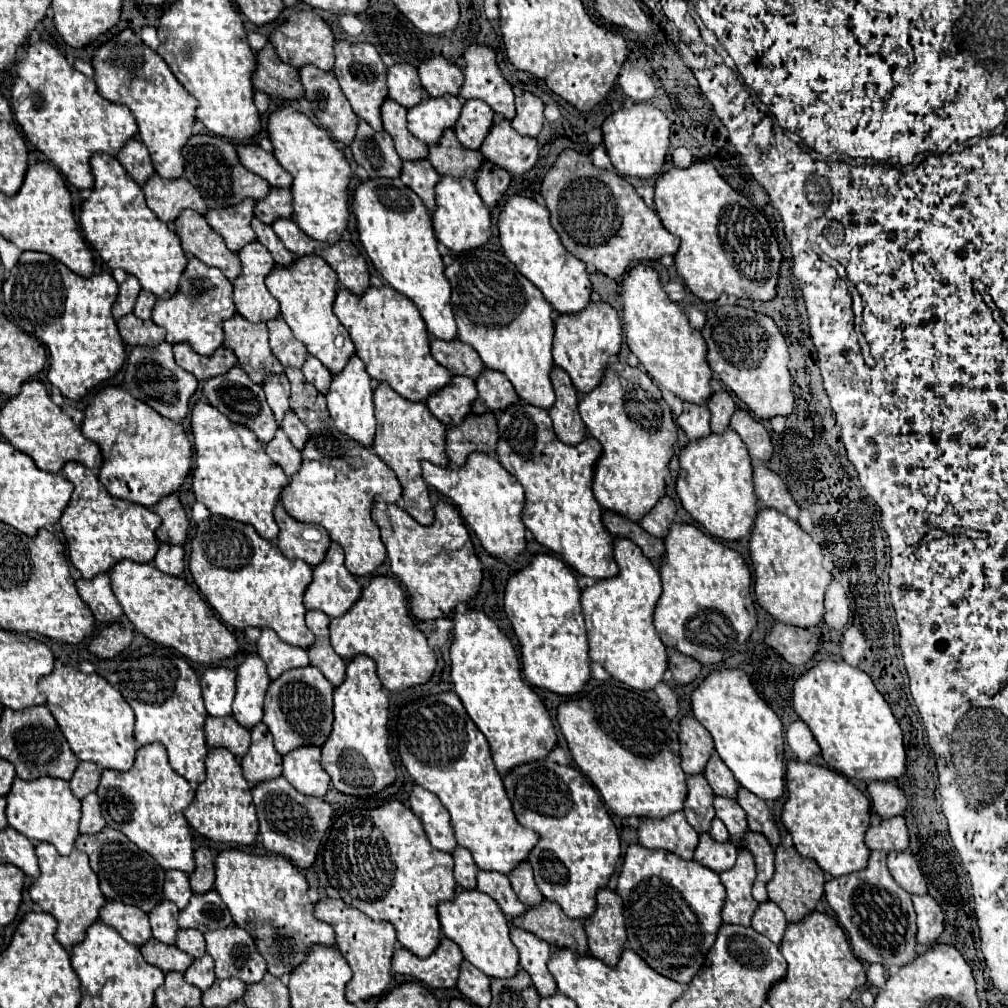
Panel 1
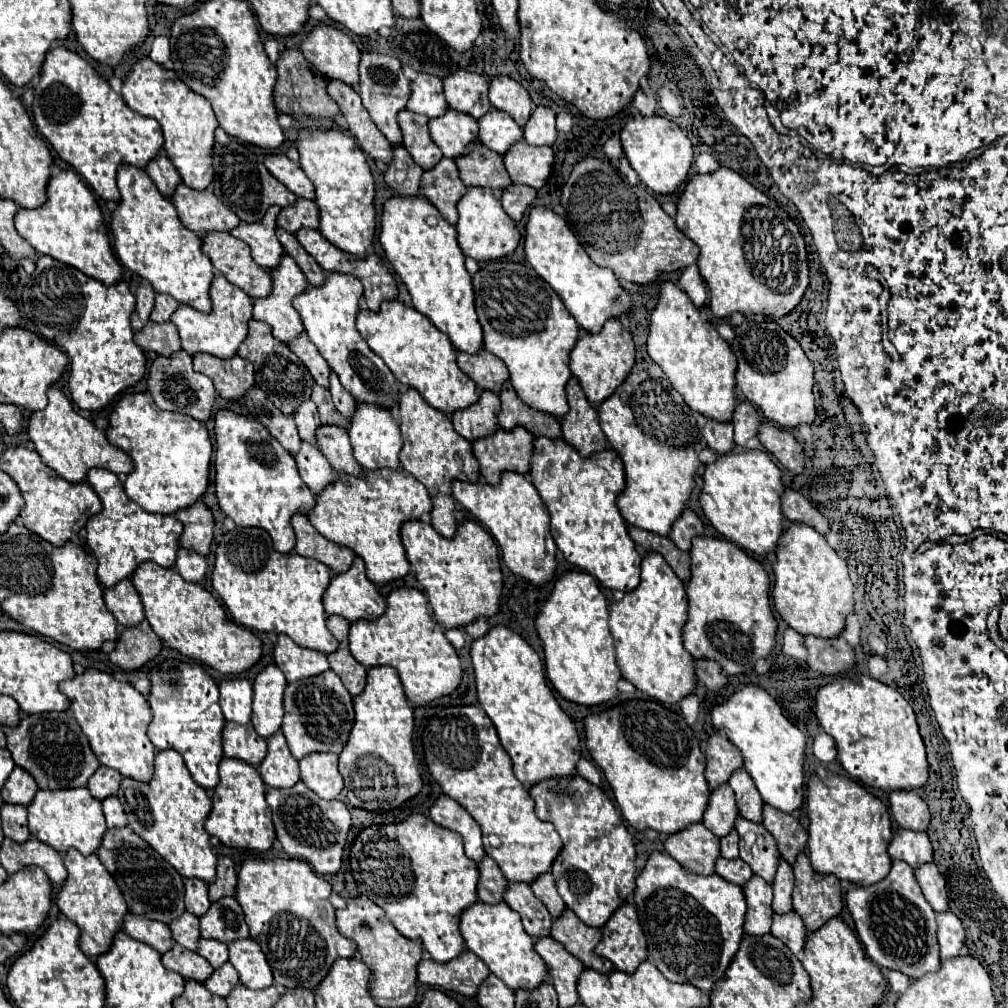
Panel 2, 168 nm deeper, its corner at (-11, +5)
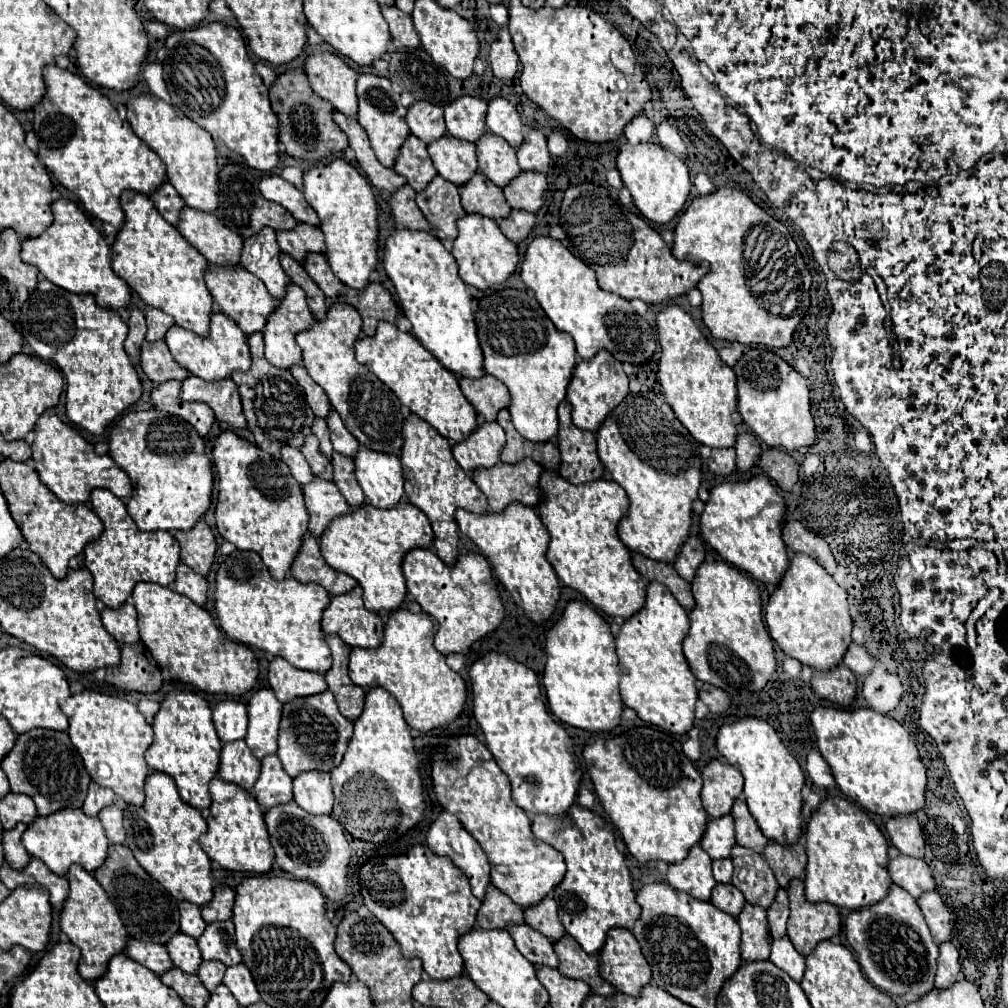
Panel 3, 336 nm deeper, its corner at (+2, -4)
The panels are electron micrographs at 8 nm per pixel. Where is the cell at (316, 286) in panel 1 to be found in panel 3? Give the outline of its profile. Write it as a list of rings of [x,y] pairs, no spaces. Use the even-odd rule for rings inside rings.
[[[332,303],[324,319],[314,319],[312,327],[296,333],[302,349],[302,365],[310,377],[326,391],[330,403],[340,413],[348,431],[374,451],[398,455],[402,447],[402,421],[406,413],[398,397],[354,357],[354,341],[362,329],[358,311],[348,303]]]

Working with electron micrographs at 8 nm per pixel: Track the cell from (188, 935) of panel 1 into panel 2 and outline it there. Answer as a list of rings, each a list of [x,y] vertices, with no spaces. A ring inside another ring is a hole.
[[[201,938],[197,952],[199,952],[213,968],[221,968],[221,966],[227,962],[227,958],[229,958],[229,948],[227,948],[227,944],[213,942],[213,940],[207,940],[207,938]]]

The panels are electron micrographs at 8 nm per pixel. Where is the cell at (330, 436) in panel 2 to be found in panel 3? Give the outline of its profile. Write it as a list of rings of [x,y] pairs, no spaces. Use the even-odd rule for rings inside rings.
[[[334,453],[332,455],[332,469],[334,469],[334,483],[338,487],[338,491],[344,495],[344,499],[348,501],[350,507],[358,507],[360,503],[364,503],[364,493],[360,491],[352,471],[354,471],[354,463],[352,459],[348,459],[346,455]]]

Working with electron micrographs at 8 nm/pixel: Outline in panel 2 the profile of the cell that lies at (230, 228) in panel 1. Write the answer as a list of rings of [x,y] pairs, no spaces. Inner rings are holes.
[[[271,206],[263,218],[263,222],[255,222],[255,224],[247,224],[241,222],[231,234],[237,236],[239,240],[243,240],[245,244],[251,246],[251,254],[253,260],[267,268],[267,270],[275,270],[285,254],[281,242],[277,240],[277,214],[281,212],[281,208]]]

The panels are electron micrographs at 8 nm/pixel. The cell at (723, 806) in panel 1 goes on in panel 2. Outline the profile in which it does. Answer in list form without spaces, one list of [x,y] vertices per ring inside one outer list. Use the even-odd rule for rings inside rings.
[[[737,818],[737,826],[735,830],[739,832],[739,836],[743,838],[745,832],[755,832],[757,836],[757,842],[753,844],[751,852],[747,854],[747,850],[743,848],[743,842],[741,842],[741,860],[747,862],[753,870],[753,874],[761,876],[767,884],[773,884],[773,878],[775,878],[775,872],[777,872],[777,866],[779,866],[779,850],[777,850],[777,842],[775,838],[763,828],[763,824],[755,824],[755,822],[745,822],[745,818]]]

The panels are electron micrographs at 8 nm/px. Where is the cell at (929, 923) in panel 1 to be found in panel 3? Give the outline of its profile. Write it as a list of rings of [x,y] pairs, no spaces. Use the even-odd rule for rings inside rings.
[[[940,943],[938,945],[940,955],[938,955],[938,971],[936,971],[936,987],[946,989],[950,987],[958,975],[960,975],[960,961],[958,961],[958,951],[952,943]]]

